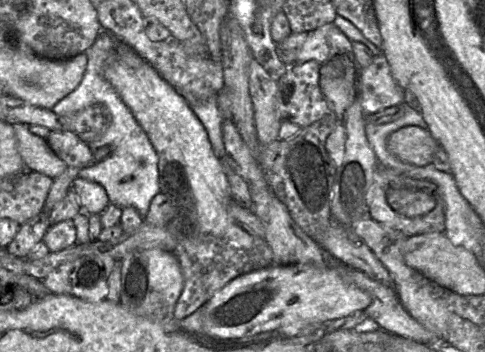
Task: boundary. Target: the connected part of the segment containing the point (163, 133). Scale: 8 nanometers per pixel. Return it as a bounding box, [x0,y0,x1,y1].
[103,37,274,321]

